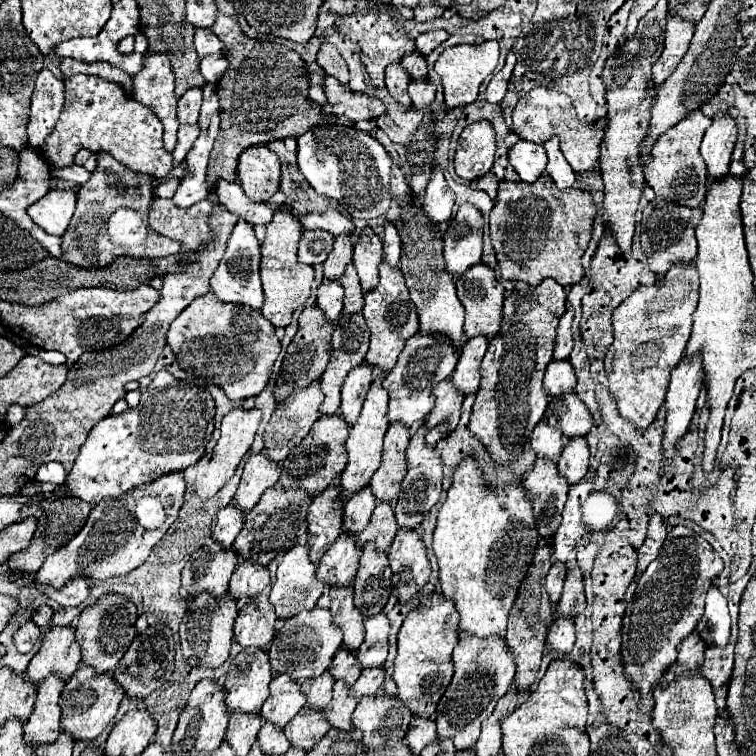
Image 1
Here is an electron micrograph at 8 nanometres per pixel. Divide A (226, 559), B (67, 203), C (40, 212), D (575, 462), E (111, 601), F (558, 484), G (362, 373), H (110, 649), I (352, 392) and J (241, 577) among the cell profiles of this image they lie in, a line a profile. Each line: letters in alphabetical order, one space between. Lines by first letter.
A
B C
D
E H
F
G I
J

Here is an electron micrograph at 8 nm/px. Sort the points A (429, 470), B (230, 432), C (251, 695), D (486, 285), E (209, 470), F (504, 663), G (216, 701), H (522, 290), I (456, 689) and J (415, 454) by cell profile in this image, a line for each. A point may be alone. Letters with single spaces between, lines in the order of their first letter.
A J
B E
C
D
F I
G
H

